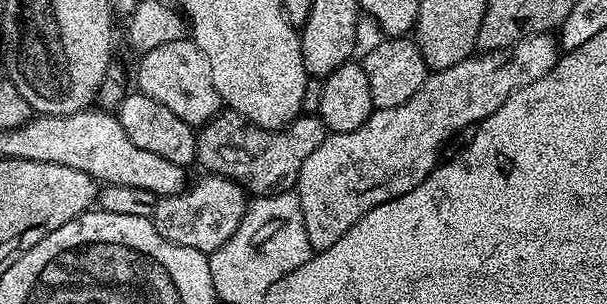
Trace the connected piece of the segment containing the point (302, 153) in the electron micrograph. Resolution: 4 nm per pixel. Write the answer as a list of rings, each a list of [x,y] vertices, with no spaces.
[[[224,109],[196,131],[196,163],[204,166],[205,172],[233,179],[249,196],[280,195],[295,188],[306,157],[322,145],[325,137],[326,128],[319,115],[301,113],[288,126],[269,129]]]

